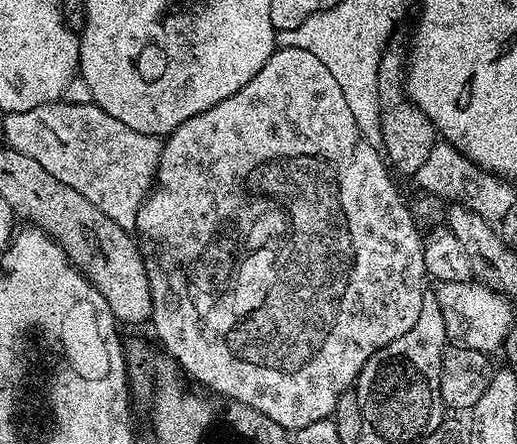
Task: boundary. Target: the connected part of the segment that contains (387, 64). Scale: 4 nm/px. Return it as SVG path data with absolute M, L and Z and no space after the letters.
M403 48L385 49L378 63L378 95L380 96L380 126L382 127L382 153L387 164L397 174L414 175L422 163L426 163L426 155L438 143L436 128L432 121L422 115L422 111L413 101L409 101L404 87L406 76L406 53Z

